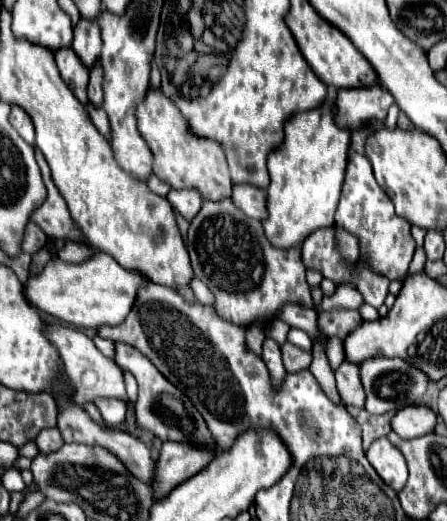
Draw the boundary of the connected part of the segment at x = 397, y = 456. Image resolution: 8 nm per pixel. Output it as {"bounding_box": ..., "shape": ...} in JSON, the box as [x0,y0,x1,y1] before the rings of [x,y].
{"bounding_box":[366,438,408,492],"shape":[[[378,438],[372,442],[372,446],[366,450],[366,458],[372,464],[372,468],[378,472],[378,476],[396,492],[400,492],[408,478],[408,468],[404,462],[404,456],[396,446],[390,444],[388,438]]]}

